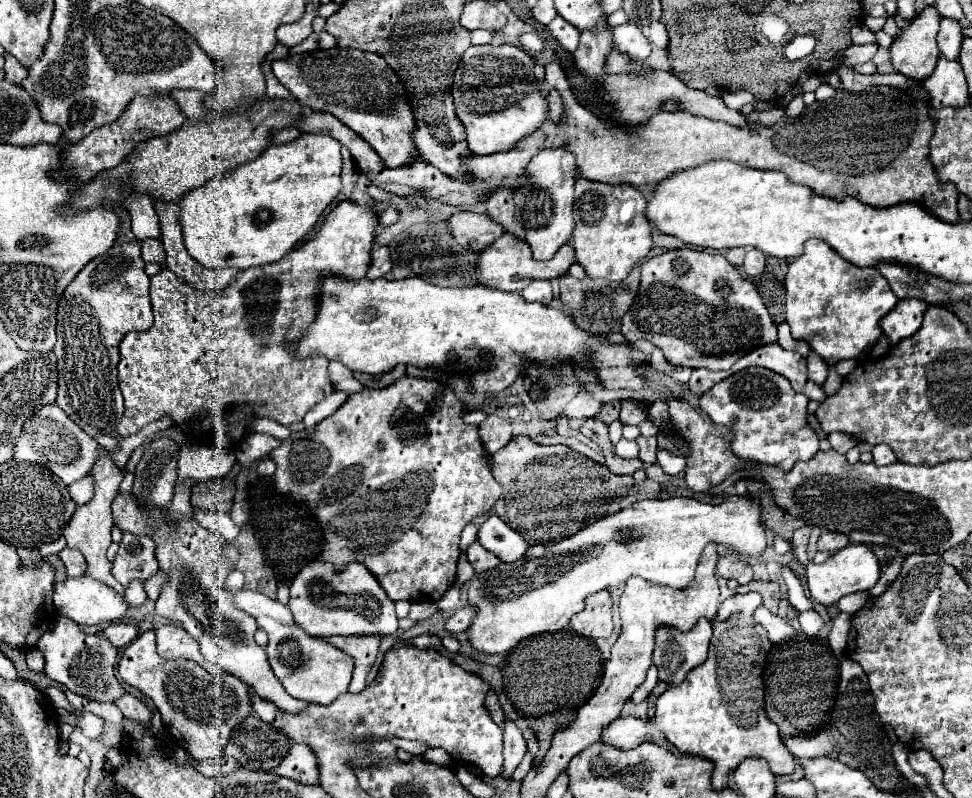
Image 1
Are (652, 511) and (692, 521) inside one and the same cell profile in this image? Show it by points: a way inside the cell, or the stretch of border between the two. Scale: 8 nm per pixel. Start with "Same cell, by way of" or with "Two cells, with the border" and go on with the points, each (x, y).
Same cell, by way of (682, 522)

